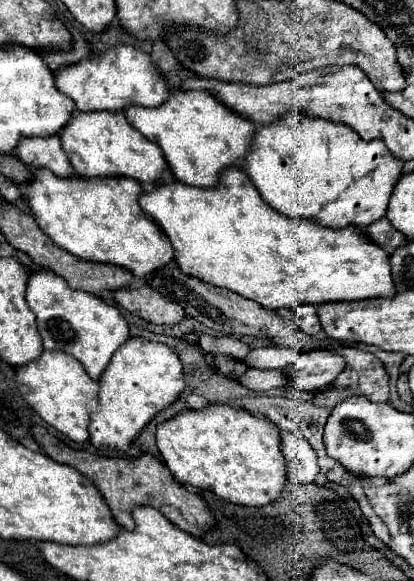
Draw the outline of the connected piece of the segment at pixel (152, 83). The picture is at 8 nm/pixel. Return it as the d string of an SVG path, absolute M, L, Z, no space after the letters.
M116 46L94 54L90 60L62 68L56 76L56 86L76 102L76 110L80 112L124 112L128 106L158 108L170 98L170 86L162 80L150 56L132 46Z

